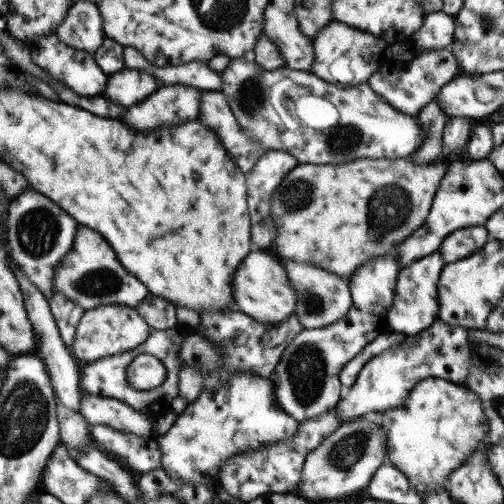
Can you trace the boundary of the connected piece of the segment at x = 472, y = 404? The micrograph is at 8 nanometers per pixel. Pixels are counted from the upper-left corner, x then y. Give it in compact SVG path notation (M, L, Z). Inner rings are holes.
M428 377L416 383L401 406L382 412L382 428L387 431L387 456L390 465L402 472L416 493L424 498L430 489L446 487L449 475L459 468L482 442L487 440L488 422L480 398L464 384Z

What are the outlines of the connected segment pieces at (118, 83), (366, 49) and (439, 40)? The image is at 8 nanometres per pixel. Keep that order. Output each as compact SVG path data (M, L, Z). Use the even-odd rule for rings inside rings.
M122 70L110 76L104 96L116 104L132 106L145 101L158 90L158 86L158 80L144 70Z
M334 19L322 27L312 39L315 60L310 72L319 79L338 87L355 87L366 83L373 72L391 60L391 44L372 33L361 31Z
M444 11L427 13L420 29L405 39L404 43L416 46L416 49L446 49L453 41L454 30L454 16Z

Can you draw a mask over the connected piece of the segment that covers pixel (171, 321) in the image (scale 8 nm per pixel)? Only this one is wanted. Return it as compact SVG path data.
M148 293L141 303L138 303L136 310L144 321L150 325L152 330L170 329L178 326L176 320L176 305L160 296Z

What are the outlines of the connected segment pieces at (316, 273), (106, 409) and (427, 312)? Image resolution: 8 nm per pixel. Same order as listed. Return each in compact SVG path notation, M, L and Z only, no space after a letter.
M286 261L284 267L287 270L290 284L296 288L296 312L298 320L304 329L320 328L331 325L334 321L344 317L352 306L349 284L342 281L342 277L318 267L312 263Z
M82 392L79 412L90 425L110 426L125 434L149 436L154 430L151 416L133 410L116 398Z
M439 251L424 256L414 263L402 268L397 274L397 284L395 296L393 298L394 306L391 306L387 312L385 323L388 325L388 331L403 333L406 335L415 335L420 331L426 330L434 320L439 316L438 302L438 283L440 273L445 266L444 258Z

